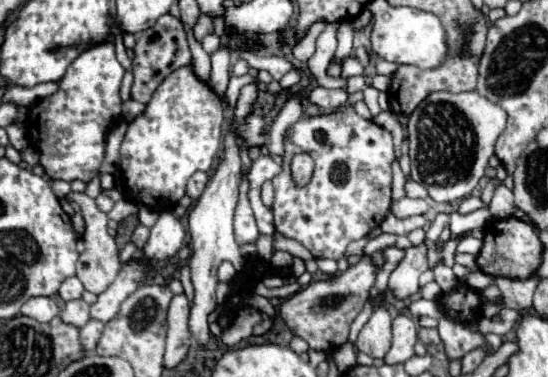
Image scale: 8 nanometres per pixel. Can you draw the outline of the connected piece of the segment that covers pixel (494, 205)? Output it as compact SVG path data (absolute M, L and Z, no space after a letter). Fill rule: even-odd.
M499 185L495 189L489 211L491 211L491 217L507 217L507 213L515 213L515 217L523 217L523 213L519 213L519 209L515 209L513 205L513 191L507 189L505 185Z

